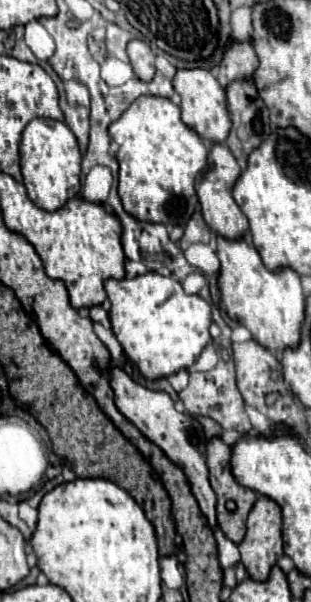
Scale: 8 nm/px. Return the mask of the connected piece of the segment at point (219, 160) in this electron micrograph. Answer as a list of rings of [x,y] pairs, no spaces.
[[[212,145],[208,155],[208,167],[210,169],[202,177],[198,177],[198,183],[196,183],[196,193],[200,197],[204,221],[210,227],[210,231],[214,231],[224,239],[242,239],[248,231],[248,219],[244,217],[244,213],[240,211],[240,207],[232,197],[234,183],[240,177],[240,165],[236,163],[234,155],[226,145]]]

